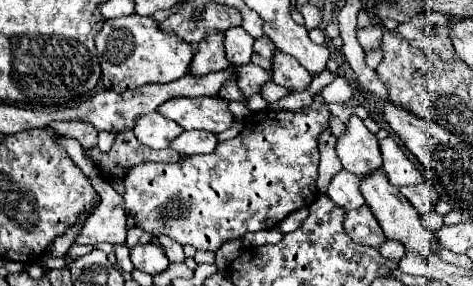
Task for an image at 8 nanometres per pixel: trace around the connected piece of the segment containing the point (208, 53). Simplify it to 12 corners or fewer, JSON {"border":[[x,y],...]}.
{"border":[[210,34],[198,44],[190,74],[210,74],[228,68],[222,34]]}

